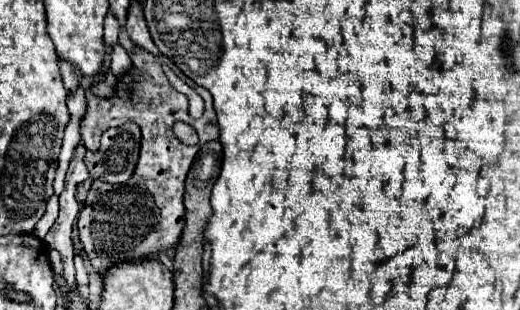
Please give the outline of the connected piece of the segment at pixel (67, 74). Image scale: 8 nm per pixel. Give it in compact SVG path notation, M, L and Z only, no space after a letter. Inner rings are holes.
M60 62L60 70L62 70L62 80L64 80L68 94L74 94L80 86L80 80L82 80L80 72L76 72L76 68L72 68L70 64L64 64L64 62Z

